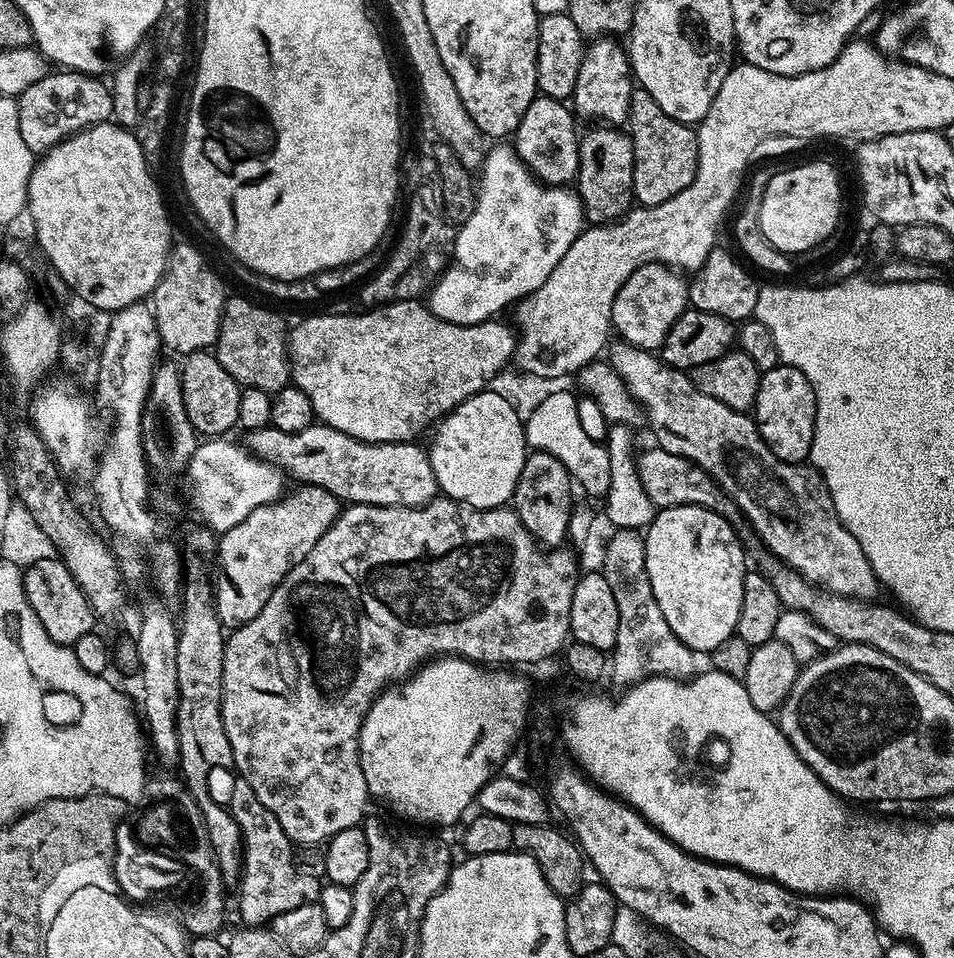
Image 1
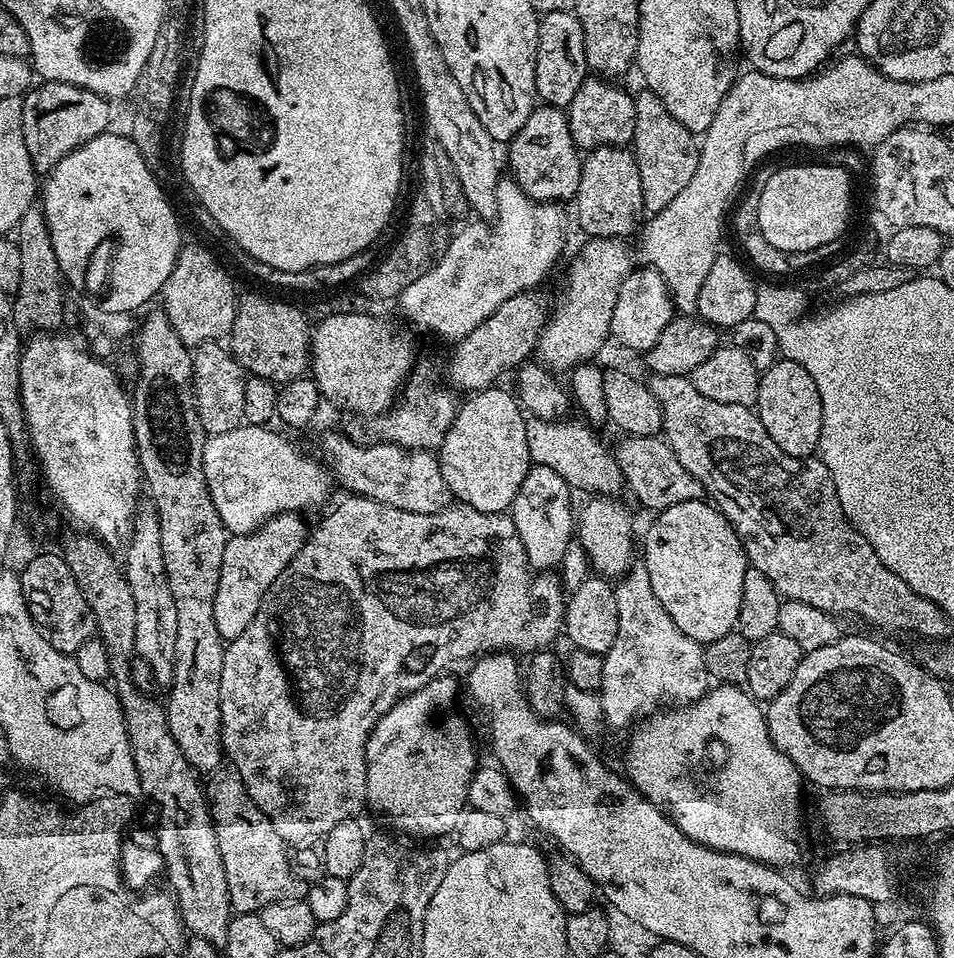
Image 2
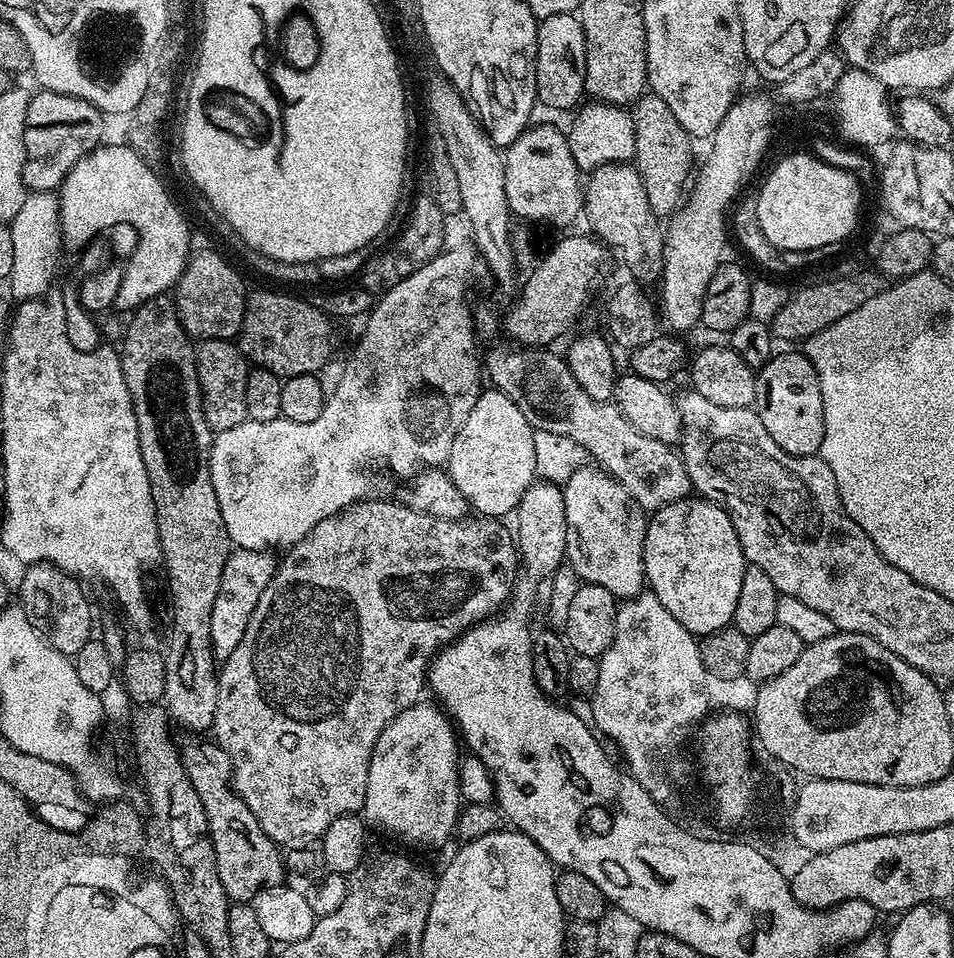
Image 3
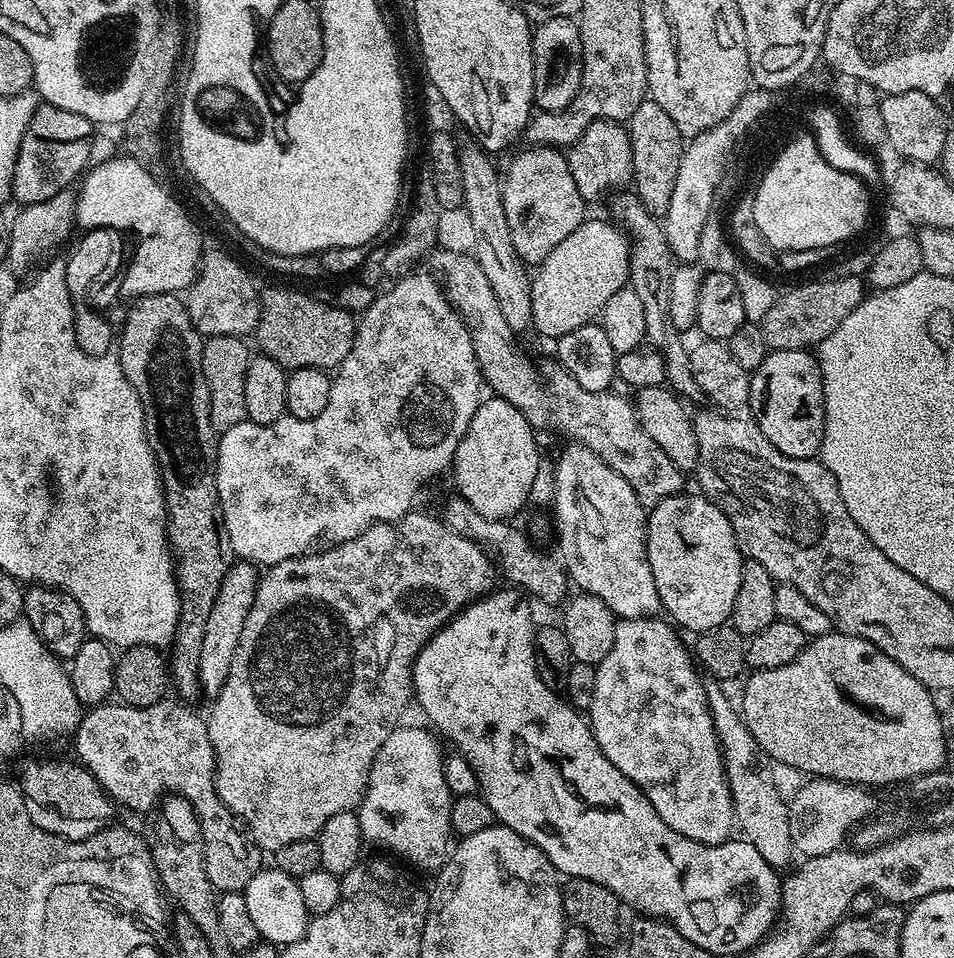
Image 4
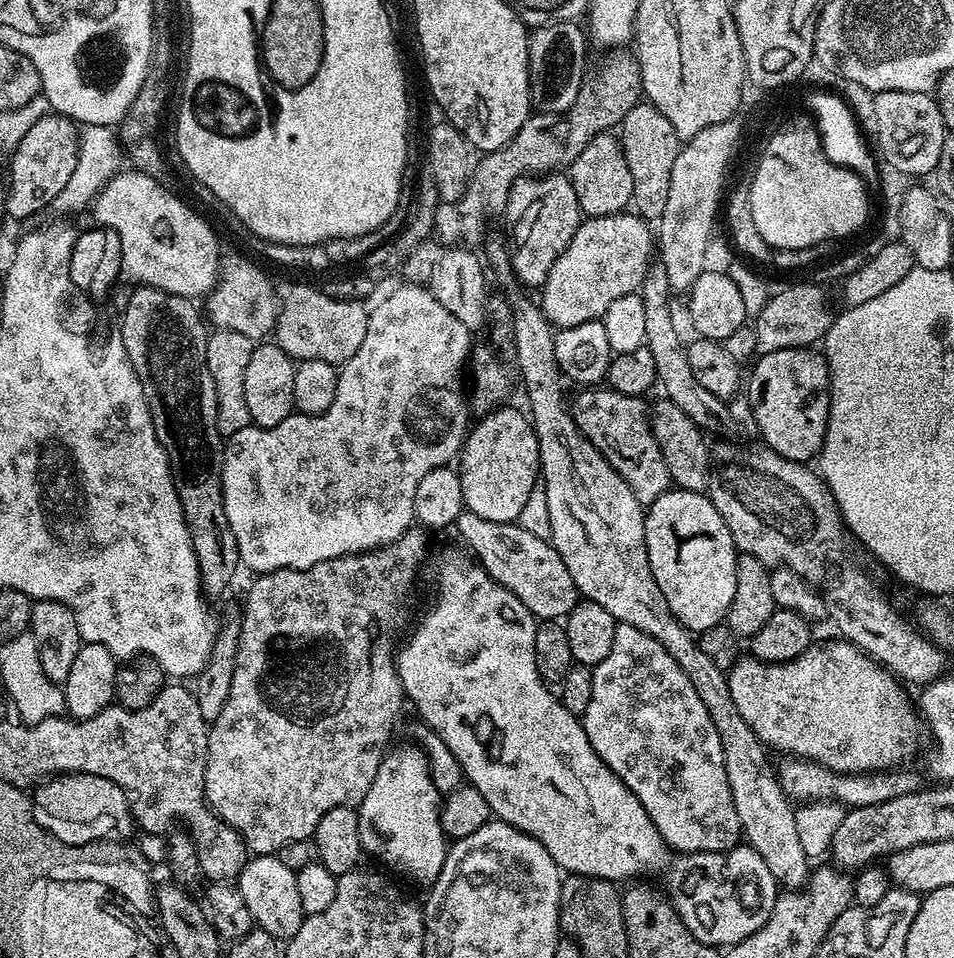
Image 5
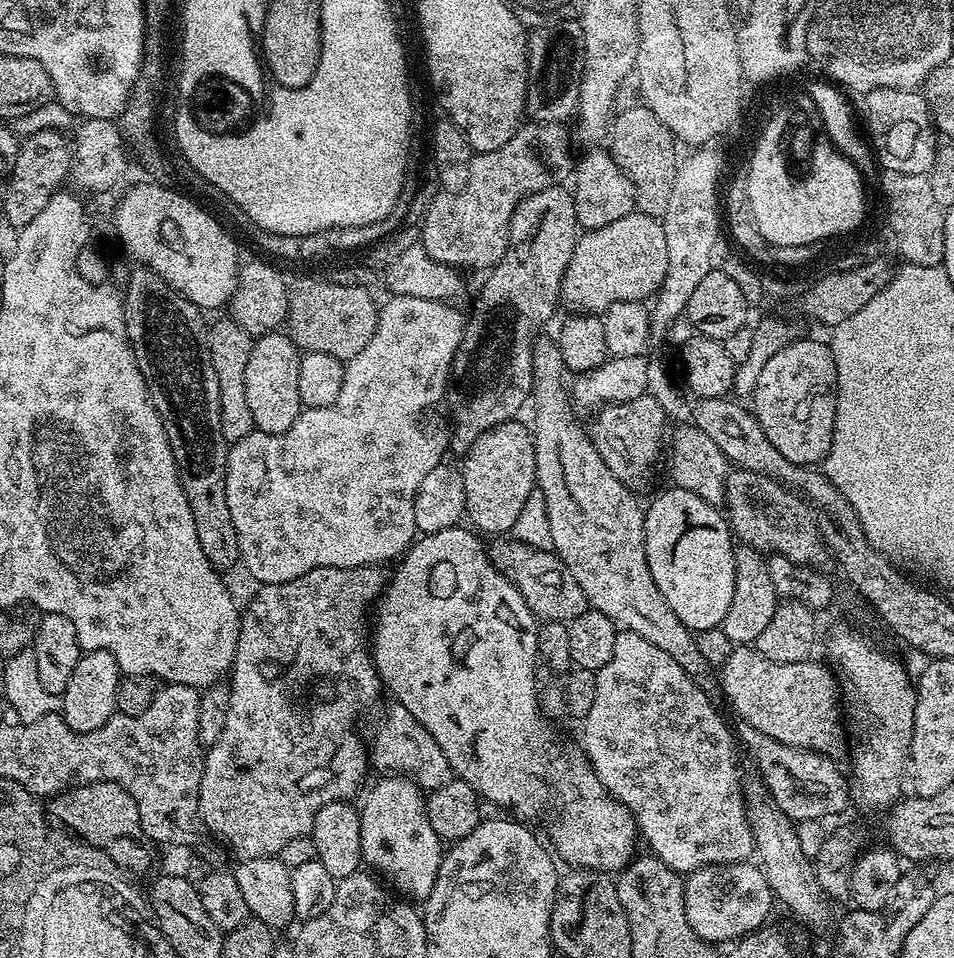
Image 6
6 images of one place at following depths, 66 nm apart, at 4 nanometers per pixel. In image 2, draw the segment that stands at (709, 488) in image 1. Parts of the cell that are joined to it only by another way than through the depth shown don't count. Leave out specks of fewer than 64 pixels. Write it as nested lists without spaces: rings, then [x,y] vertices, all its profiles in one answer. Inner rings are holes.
[[[624,436],[614,445],[614,455],[621,468],[623,483],[636,495],[644,508],[659,510],[678,506],[678,502],[699,500],[702,489],[698,478],[678,462],[674,450],[668,441],[660,436]]]

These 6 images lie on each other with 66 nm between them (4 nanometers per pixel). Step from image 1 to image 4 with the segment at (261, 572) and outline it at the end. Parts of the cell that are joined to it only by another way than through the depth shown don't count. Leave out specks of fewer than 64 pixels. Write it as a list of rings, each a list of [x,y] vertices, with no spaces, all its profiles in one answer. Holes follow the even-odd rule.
[[[237,559],[230,566],[226,578],[222,578],[222,587],[218,589],[218,598],[214,598],[210,618],[206,618],[198,664],[200,691],[205,697],[215,698],[222,686],[226,686],[226,674],[230,674],[230,662],[234,662],[234,650],[238,650],[238,642],[242,638],[242,626],[246,626],[250,606],[254,606],[257,583],[257,565],[249,560]]]

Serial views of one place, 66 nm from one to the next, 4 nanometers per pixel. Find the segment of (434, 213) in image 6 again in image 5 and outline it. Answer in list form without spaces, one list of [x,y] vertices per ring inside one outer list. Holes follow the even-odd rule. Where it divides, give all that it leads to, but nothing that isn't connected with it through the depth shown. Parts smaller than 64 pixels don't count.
[[[610,50],[607,51],[600,60],[600,65],[596,69],[589,71],[584,77],[582,86],[578,90],[578,98],[574,106],[570,106],[565,112],[536,112],[529,115],[528,121],[502,146],[493,152],[485,152],[477,159],[476,169],[472,171],[472,177],[468,183],[468,190],[464,193],[462,199],[454,204],[441,203],[436,210],[436,223],[434,232],[443,243],[451,246],[459,245],[461,242],[470,242],[466,240],[476,240],[480,236],[480,231],[484,228],[484,215],[492,208],[495,200],[500,202],[507,201],[512,183],[523,176],[539,176],[563,169],[582,154],[586,148],[586,142],[590,142],[599,132],[606,132],[615,129],[634,110],[634,106],[641,103],[644,87],[640,77],[640,63],[636,61],[635,55],[628,50]]]

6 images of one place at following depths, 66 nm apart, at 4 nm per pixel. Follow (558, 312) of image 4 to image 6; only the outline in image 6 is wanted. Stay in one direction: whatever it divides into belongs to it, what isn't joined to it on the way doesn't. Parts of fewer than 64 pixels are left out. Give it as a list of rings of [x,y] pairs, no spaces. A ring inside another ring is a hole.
[[[633,210],[618,222],[610,222],[608,226],[587,229],[577,239],[574,254],[565,268],[560,287],[560,299],[572,307],[576,314],[602,314],[614,302],[630,302],[631,300],[647,301],[655,297],[667,277],[666,236],[663,234],[661,221],[655,216],[648,216],[639,210]]]

